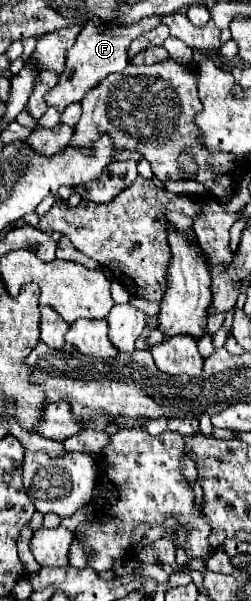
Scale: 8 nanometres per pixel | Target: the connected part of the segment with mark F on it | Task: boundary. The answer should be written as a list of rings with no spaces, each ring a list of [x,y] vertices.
[[[91,21],[81,29],[77,35],[75,45],[65,55],[65,71],[59,75],[59,83],[45,95],[45,103],[49,107],[55,107],[59,113],[65,111],[67,105],[77,103],[83,99],[83,95],[93,89],[99,81],[103,81],[109,73],[119,73],[127,67],[127,47],[137,37],[137,31],[143,33],[143,29],[133,25],[115,25],[111,29],[99,29]]]

